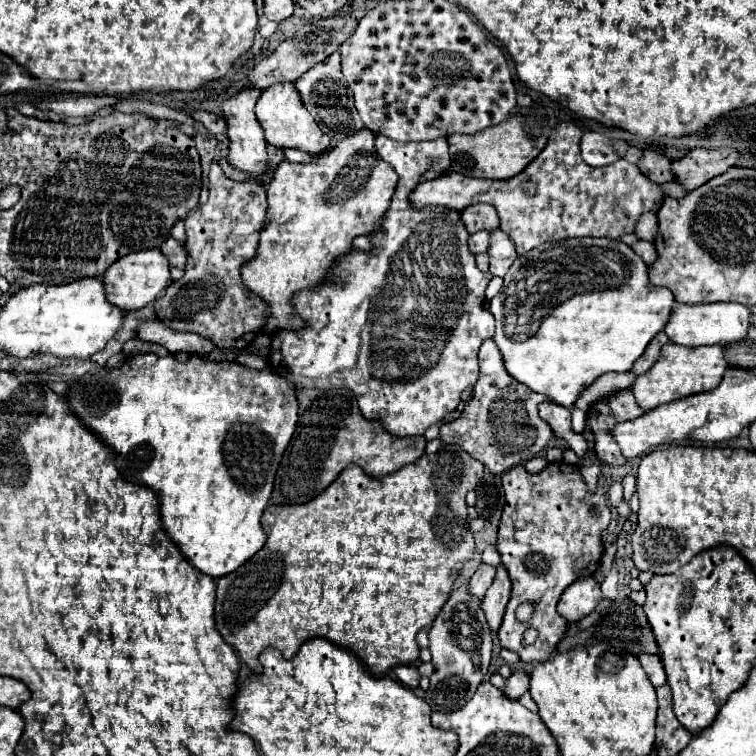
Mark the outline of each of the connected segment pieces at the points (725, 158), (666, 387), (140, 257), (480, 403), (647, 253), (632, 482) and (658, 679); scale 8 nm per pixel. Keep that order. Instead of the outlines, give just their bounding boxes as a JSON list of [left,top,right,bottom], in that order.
[[673,148,741,190],[631,344,729,410],[103,248,169,310],[439,340,553,474],[631,240,657,264],[623,472,636,503],[637,654,667,688]]

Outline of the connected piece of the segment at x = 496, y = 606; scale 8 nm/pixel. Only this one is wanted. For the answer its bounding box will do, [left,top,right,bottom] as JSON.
[481,566,511,632]

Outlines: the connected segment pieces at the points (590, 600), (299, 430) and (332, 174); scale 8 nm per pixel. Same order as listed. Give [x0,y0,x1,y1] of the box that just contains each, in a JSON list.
[[557,576,601,622],[271,388,427,504],[241,130,397,332]]

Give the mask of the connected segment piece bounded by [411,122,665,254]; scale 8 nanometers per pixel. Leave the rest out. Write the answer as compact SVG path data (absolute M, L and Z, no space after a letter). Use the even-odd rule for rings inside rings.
M561 122L553 130L543 152L523 172L519 172L519 176L513 176L511 180L483 180L447 172L441 178L419 184L411 194L411 202L417 208L441 204L455 210L487 202L499 212L501 230L509 234L517 246L517 254L553 240L577 236L619 240L625 234L633 234L643 214L659 210L665 198L663 188L659 188L659 184L651 184L651 180L647 180L647 176L643 176L639 168L627 160L619 160L603 168L589 166L581 158L581 134L583 132L574 122Z

